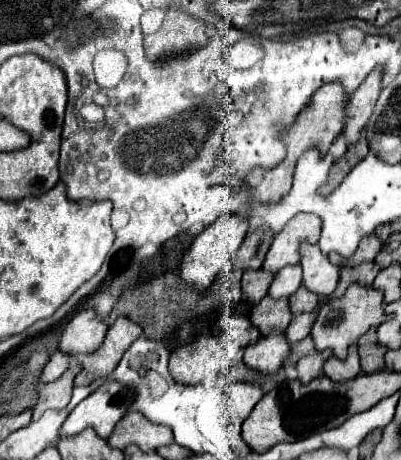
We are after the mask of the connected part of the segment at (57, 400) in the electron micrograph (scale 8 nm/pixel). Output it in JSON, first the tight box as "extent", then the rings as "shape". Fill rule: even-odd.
{"extent":[33,361,81,421],"shape":[[[73,361],[71,367],[57,381],[41,385],[39,403],[33,409],[33,421],[39,419],[47,409],[65,409],[67,407],[67,403],[71,399],[71,391],[73,391],[73,379],[79,371],[81,371],[81,365],[77,361]]]}

